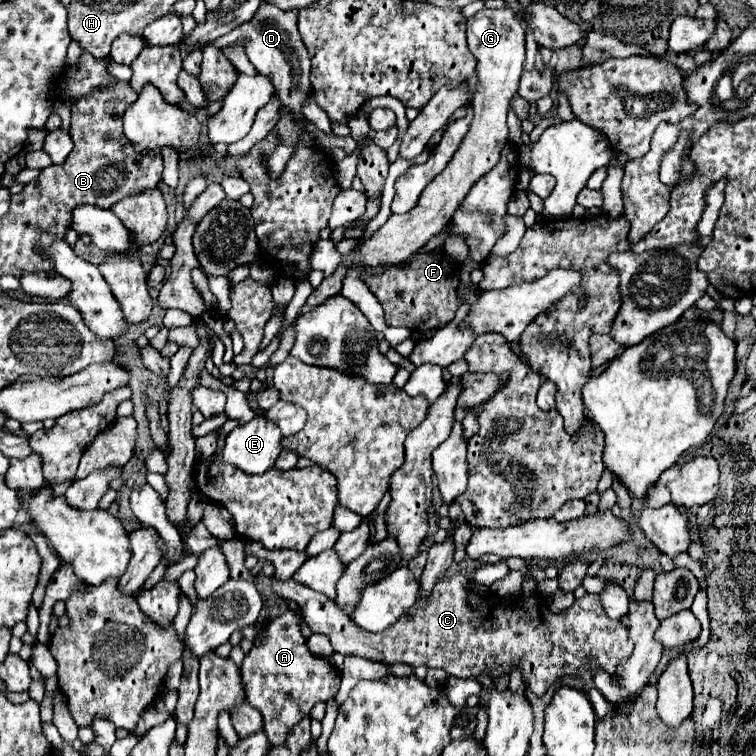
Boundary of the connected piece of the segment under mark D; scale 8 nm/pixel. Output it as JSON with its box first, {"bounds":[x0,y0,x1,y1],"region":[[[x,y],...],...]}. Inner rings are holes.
{"bounds":[203,4,319,180],"region":[[[263,4],[249,22],[241,24],[239,28],[235,28],[233,32],[229,32],[217,40],[203,44],[203,48],[205,46],[224,48],[227,47],[227,44],[235,42],[237,38],[249,40],[247,50],[245,50],[247,58],[257,68],[257,72],[273,78],[273,84],[275,84],[273,96],[275,96],[275,100],[279,100],[283,104],[283,116],[281,116],[279,124],[275,124],[275,128],[271,130],[277,136],[277,146],[273,148],[273,152],[269,156],[265,156],[265,168],[269,170],[271,178],[277,180],[283,174],[287,160],[291,160],[291,156],[295,154],[299,140],[303,146],[319,150],[315,134],[303,132],[303,124],[307,122],[307,118],[303,116],[303,104],[309,100],[309,92],[311,92],[311,82],[309,82],[311,62],[307,56],[307,48],[297,30],[297,12],[283,12],[281,8],[277,8],[273,4]]]}

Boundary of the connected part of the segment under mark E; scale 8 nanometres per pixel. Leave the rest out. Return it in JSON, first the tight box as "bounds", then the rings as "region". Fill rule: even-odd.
{"bounds":[223,416,281,474],"region":[[[255,416],[251,422],[233,428],[223,446],[223,460],[235,464],[247,474],[267,472],[281,452],[281,430],[265,416]]]}

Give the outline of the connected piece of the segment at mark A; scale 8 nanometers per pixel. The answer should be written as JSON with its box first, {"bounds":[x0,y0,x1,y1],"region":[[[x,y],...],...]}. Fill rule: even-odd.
{"bounds":[241,610,341,746],"region":[[[287,610],[271,618],[259,632],[253,648],[245,654],[241,666],[247,702],[263,714],[263,732],[273,746],[283,746],[291,728],[309,716],[311,708],[337,694],[341,678],[329,660],[309,652],[307,640],[301,634],[301,620],[297,610]]]}

